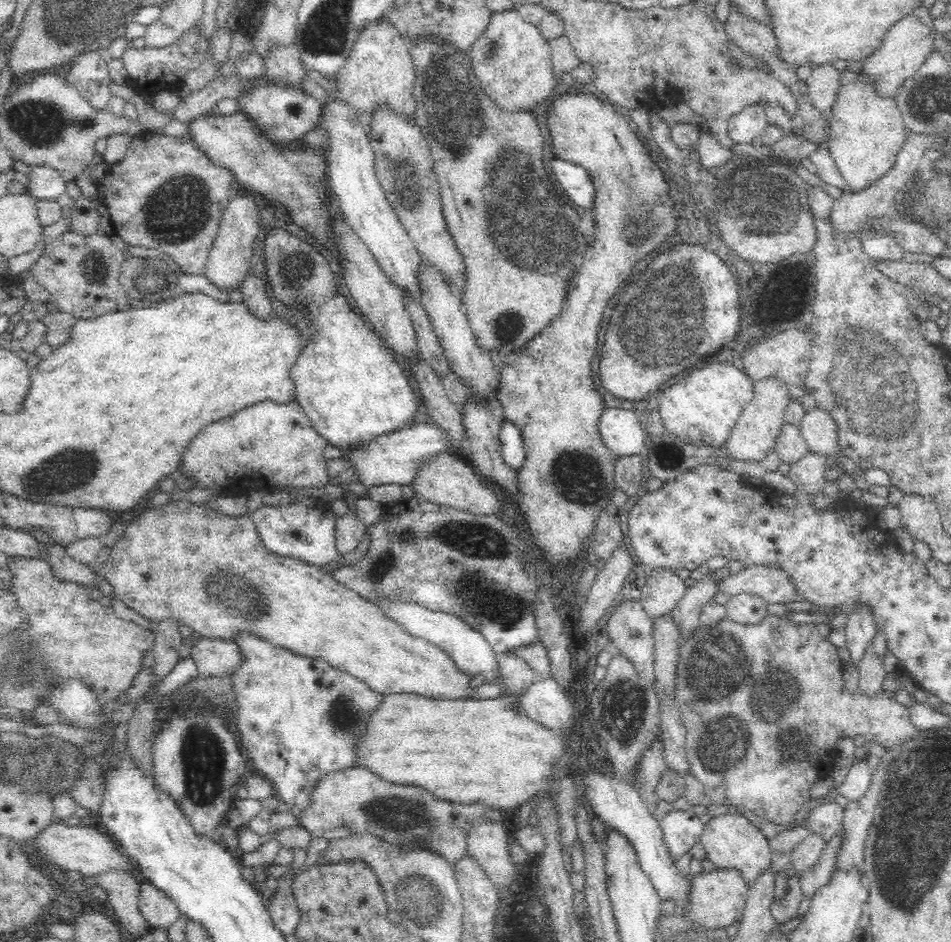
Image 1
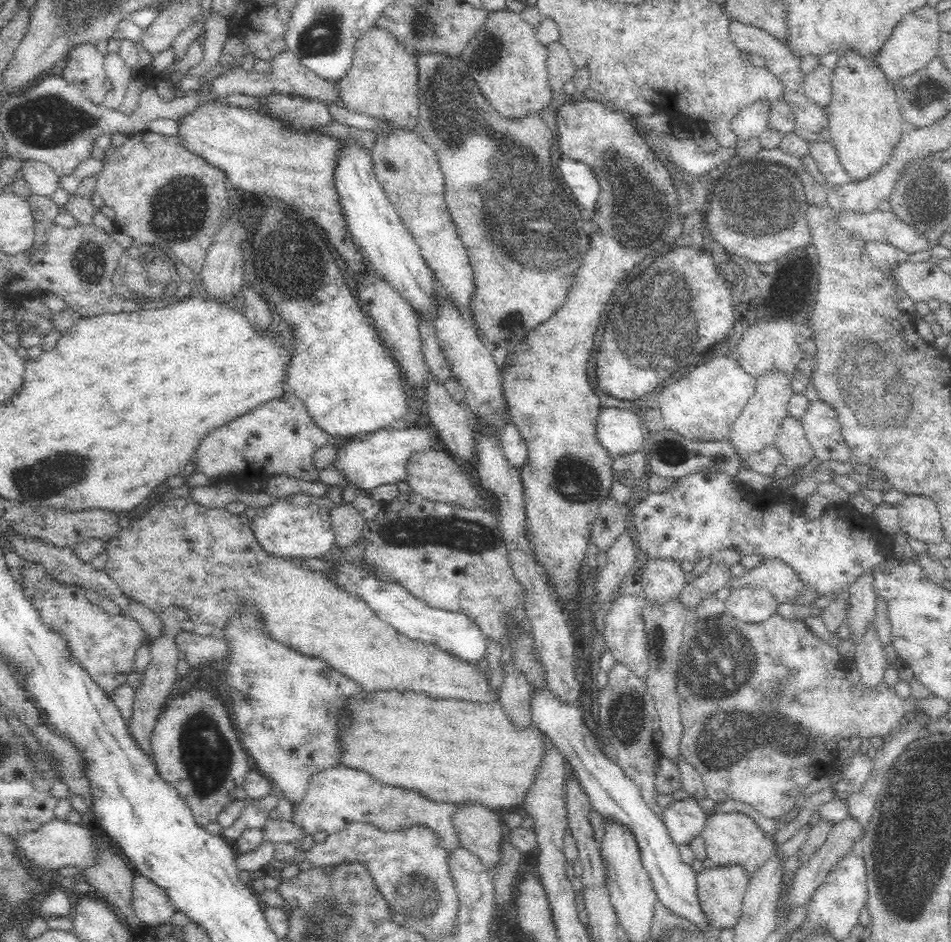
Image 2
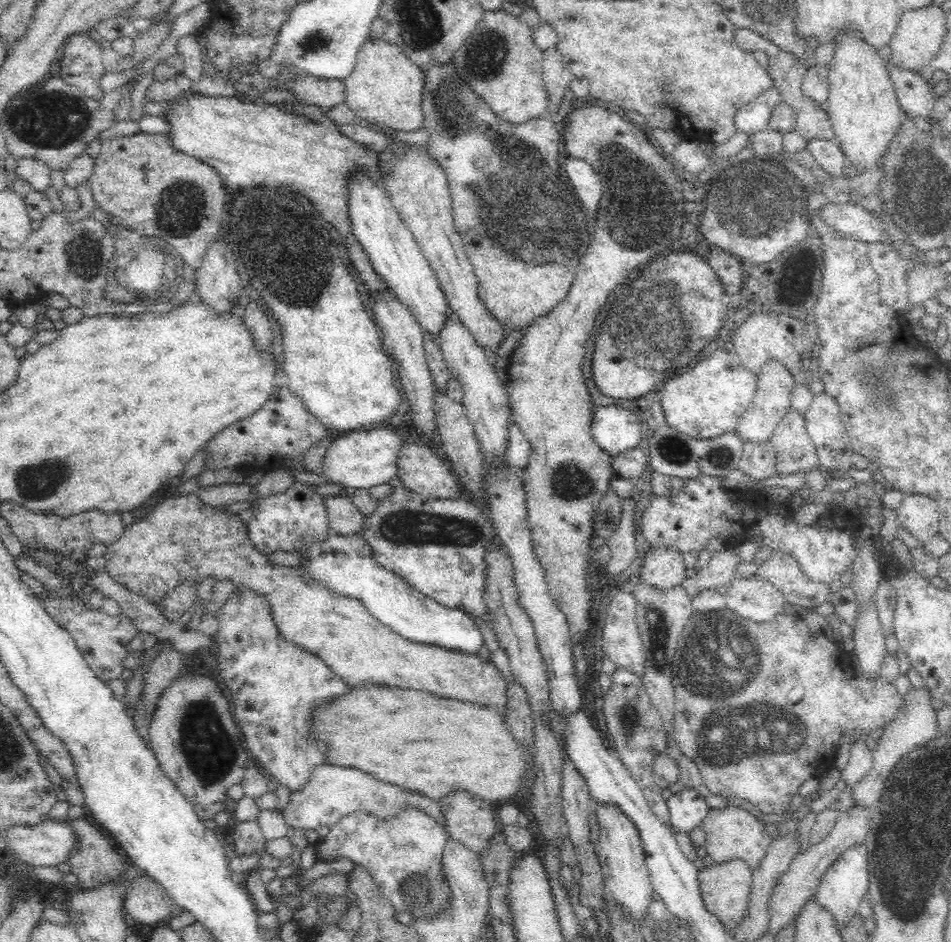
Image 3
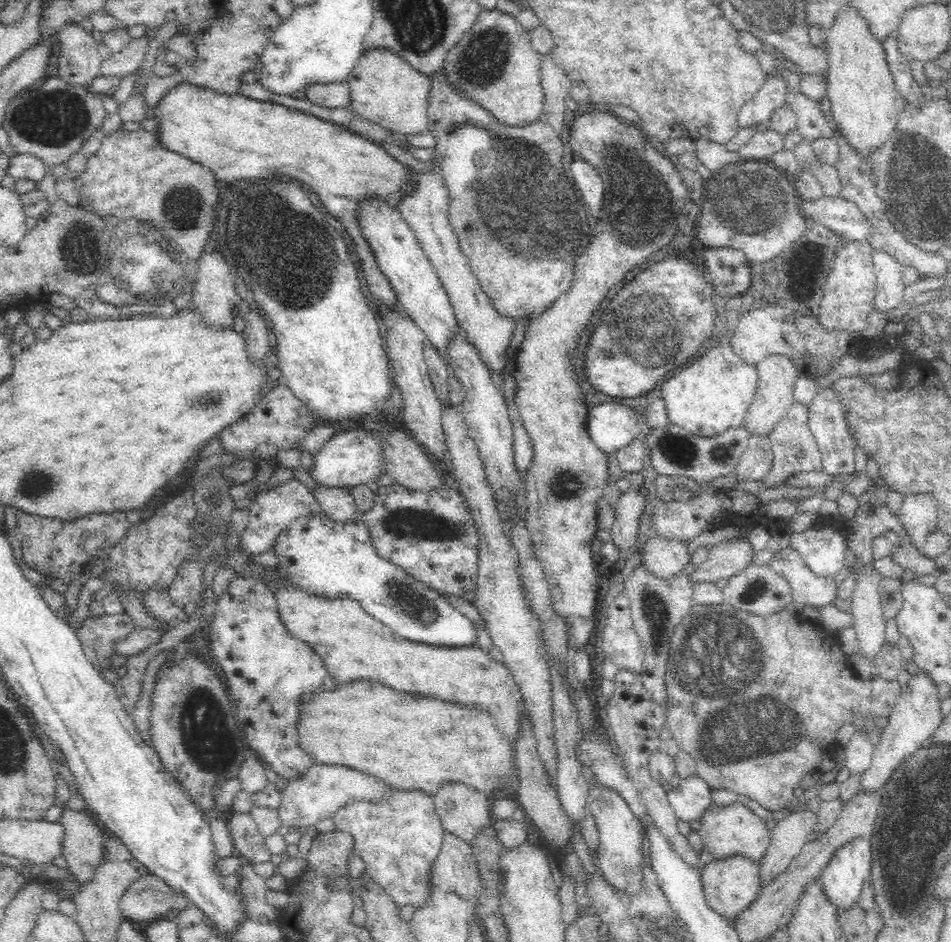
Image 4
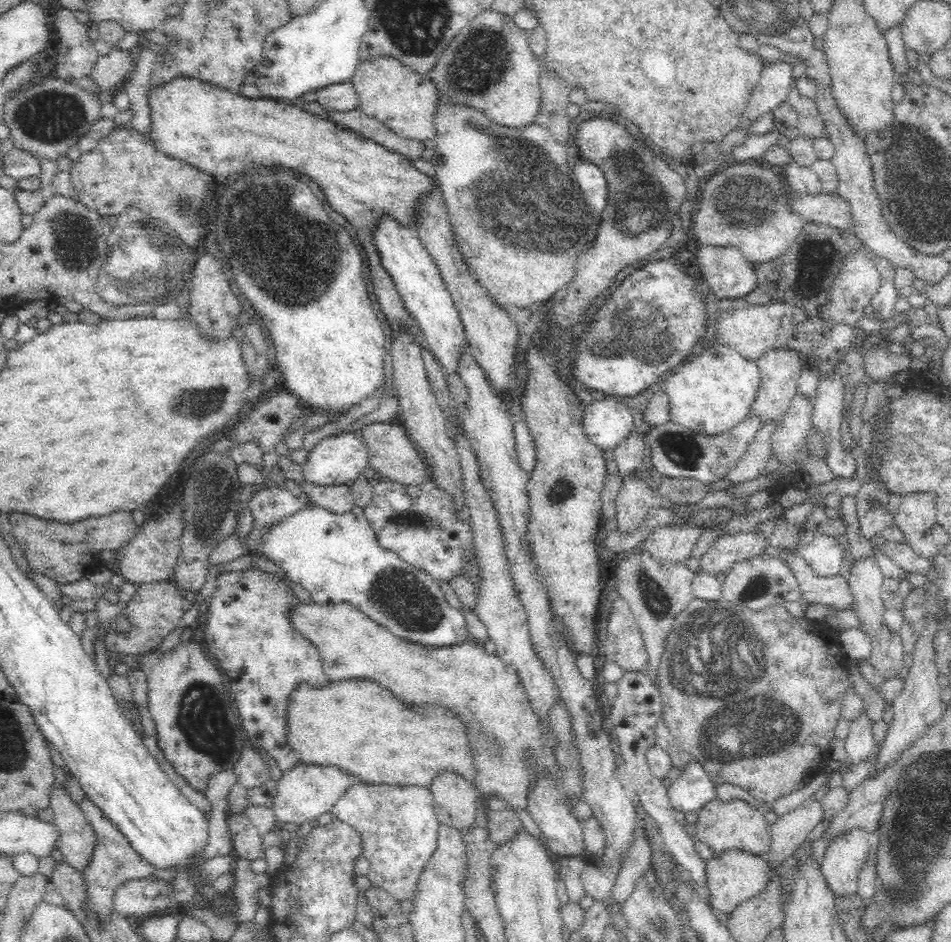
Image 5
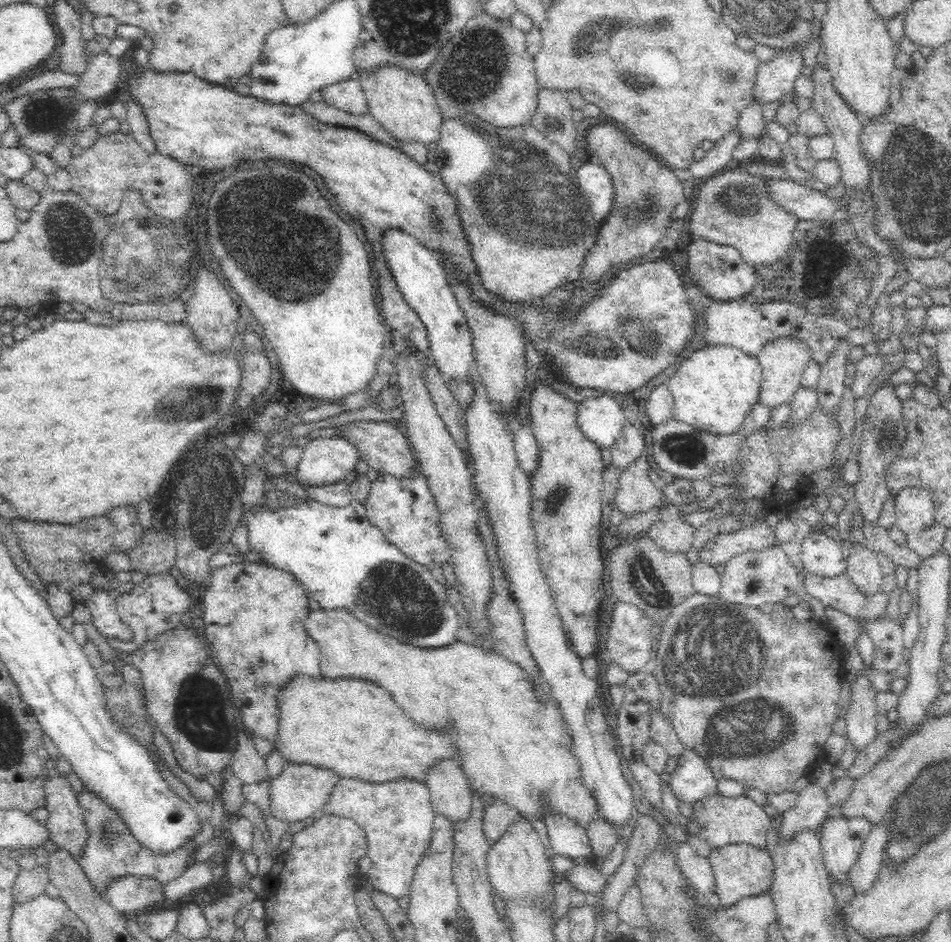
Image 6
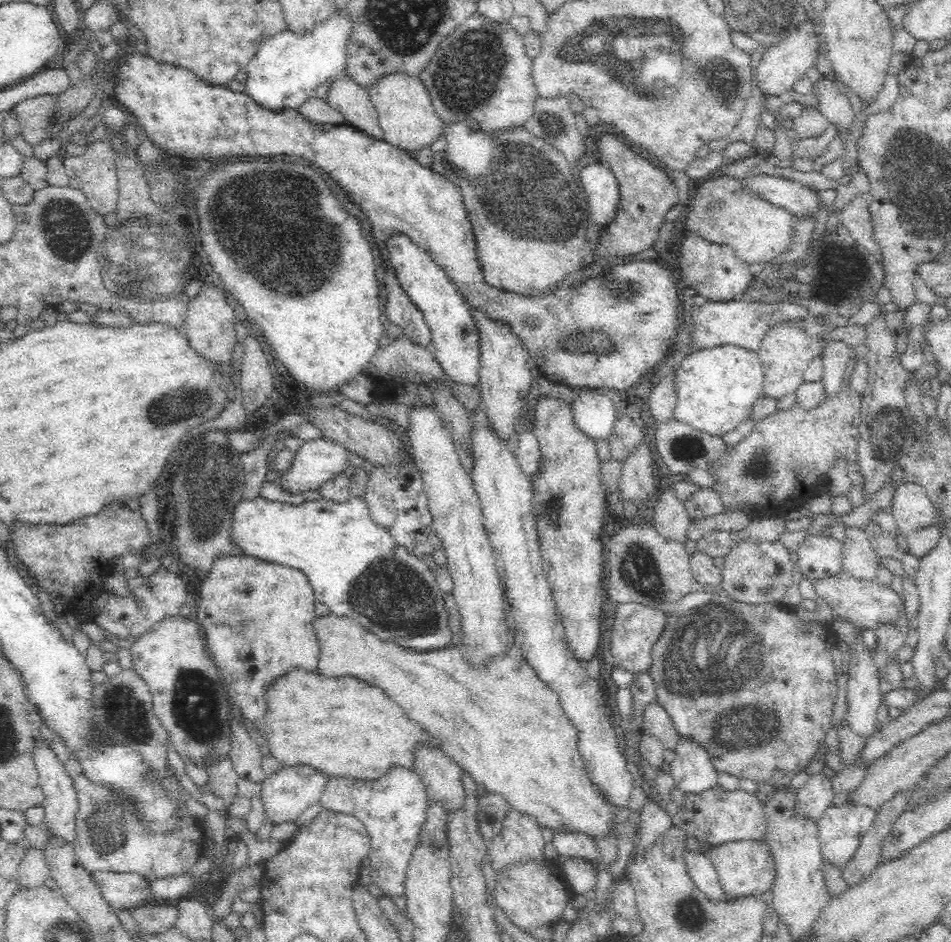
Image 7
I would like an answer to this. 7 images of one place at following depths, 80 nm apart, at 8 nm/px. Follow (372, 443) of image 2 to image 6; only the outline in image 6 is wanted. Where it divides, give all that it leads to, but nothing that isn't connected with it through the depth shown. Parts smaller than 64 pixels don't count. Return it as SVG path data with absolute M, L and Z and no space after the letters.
M318 437L302 447L294 478L303 488L336 482L354 470L358 459L358 452L346 440Z

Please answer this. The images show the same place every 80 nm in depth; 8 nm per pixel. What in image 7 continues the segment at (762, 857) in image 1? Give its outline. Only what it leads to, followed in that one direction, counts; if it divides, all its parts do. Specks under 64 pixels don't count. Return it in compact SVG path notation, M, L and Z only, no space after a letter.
M717 782L706 790L686 790L682 806L672 809L671 823L684 834L706 839L714 847L739 839L765 839L768 829L762 803L756 794L738 787L735 790L725 790Z

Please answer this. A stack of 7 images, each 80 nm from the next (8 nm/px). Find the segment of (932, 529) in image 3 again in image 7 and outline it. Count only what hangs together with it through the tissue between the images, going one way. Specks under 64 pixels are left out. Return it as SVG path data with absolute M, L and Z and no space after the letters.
M904 480L897 484L891 513L898 523L898 533L908 536L910 532L934 525L935 506L927 491L916 482Z

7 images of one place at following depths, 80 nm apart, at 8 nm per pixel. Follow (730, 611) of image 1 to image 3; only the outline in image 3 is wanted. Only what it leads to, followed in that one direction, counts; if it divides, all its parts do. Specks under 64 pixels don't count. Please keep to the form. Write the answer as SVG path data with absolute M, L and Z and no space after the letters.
M759 569L752 576L738 575L726 586L725 603L744 618L769 621L784 613L786 595Z

